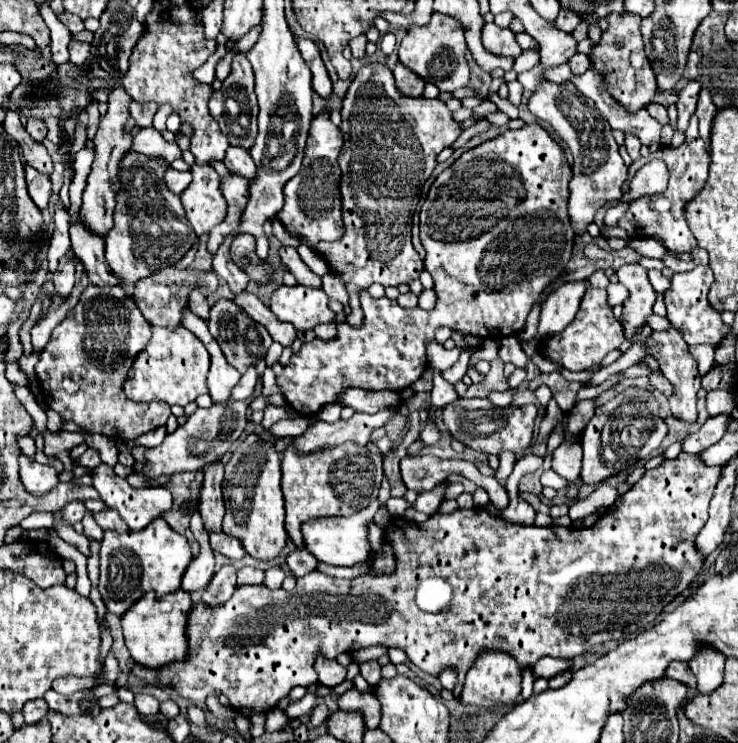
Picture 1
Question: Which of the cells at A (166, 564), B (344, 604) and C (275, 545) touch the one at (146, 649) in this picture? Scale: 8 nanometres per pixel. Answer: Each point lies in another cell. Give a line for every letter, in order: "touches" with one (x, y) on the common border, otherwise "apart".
A: touches (154, 595)
B: touches (186, 644)
C: apart

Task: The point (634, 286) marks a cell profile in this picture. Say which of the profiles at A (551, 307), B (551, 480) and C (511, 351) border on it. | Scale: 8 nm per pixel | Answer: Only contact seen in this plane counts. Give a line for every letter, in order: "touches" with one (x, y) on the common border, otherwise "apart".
A: apart
B: apart
C: apart

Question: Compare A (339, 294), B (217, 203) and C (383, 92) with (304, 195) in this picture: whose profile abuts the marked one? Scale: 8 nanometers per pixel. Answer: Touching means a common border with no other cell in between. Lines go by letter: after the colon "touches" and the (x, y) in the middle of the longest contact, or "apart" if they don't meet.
A: apart
B: apart
C: touches (340, 193)

